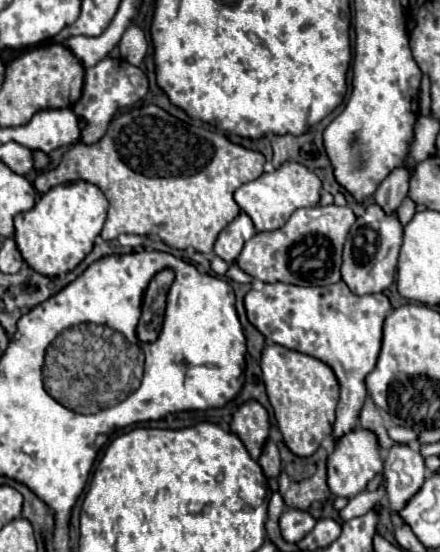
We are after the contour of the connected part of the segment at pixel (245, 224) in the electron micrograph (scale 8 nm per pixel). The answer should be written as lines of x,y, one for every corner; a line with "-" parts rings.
240,213
220,235
214,245
214,253
228,265
234,263
248,239
256,235
256,227
246,213

